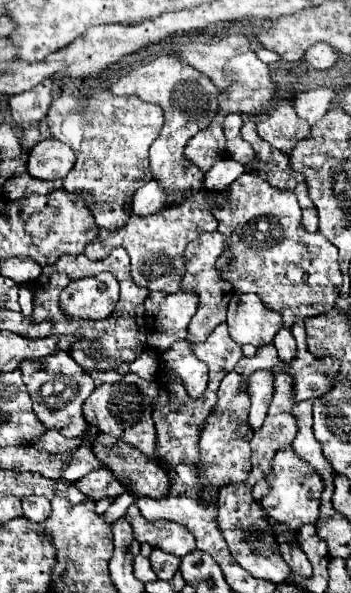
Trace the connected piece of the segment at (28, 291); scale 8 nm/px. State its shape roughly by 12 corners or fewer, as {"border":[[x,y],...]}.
{"border":[[30,284],[19,286],[21,313],[31,318],[34,289]]}

